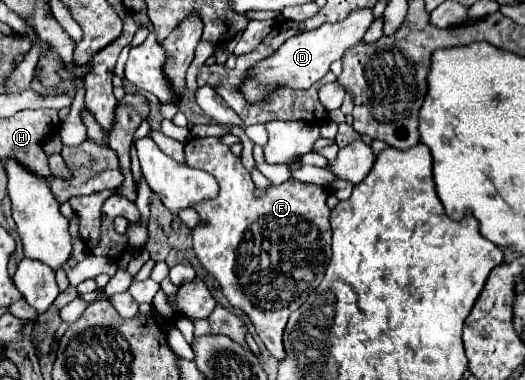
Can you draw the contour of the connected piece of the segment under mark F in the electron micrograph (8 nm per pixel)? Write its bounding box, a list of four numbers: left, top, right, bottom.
[184,138,330,360]

